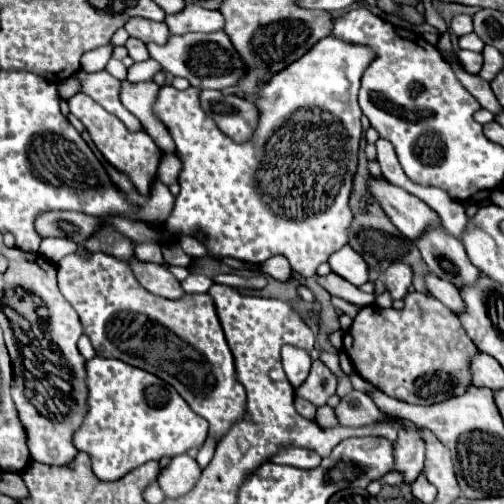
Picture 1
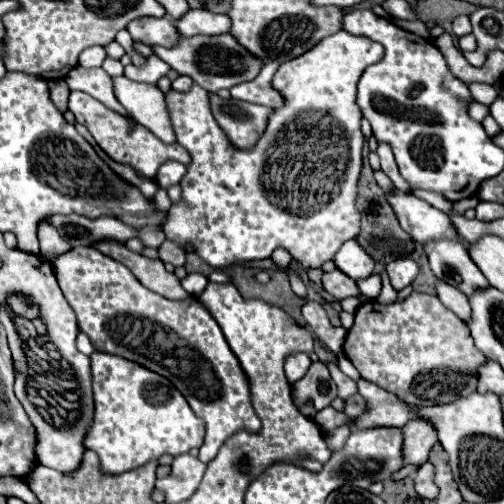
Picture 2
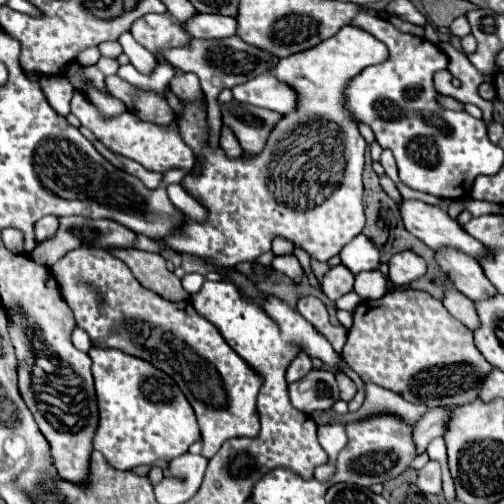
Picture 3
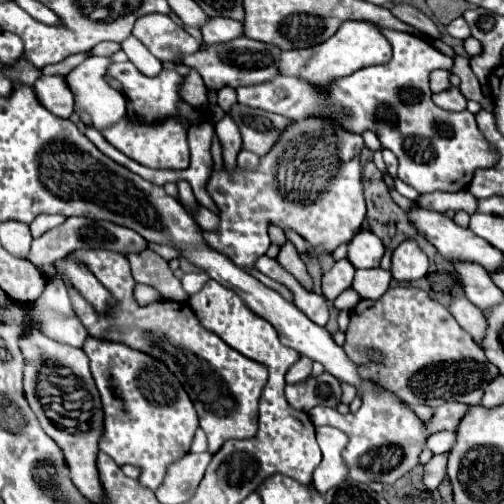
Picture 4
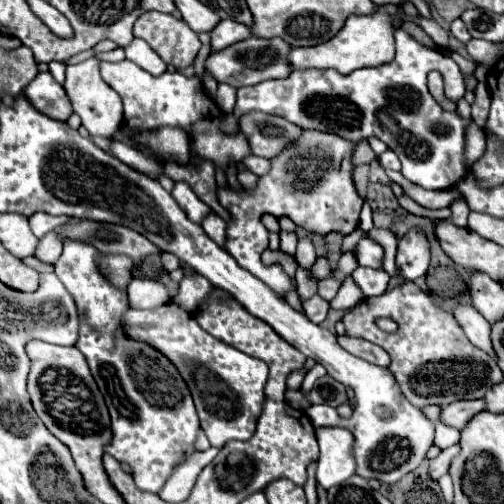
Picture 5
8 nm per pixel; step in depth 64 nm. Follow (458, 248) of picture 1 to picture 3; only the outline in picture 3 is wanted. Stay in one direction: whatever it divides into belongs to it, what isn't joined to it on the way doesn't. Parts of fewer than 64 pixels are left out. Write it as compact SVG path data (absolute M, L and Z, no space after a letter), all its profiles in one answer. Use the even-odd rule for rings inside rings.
M444 248L436 252L436 260L446 278L472 302L488 300L498 294L494 284L484 276L484 270L476 258L464 256L452 248Z

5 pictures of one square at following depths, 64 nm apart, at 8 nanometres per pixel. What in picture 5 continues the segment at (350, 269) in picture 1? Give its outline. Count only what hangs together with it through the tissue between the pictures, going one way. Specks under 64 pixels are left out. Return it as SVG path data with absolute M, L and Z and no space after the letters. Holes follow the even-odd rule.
M364 238L364 240L358 242L358 246L354 248L354 252L356 252L356 258L358 258L360 266L368 266L368 268L374 268L374 270L382 268L384 252L382 252L380 244Z

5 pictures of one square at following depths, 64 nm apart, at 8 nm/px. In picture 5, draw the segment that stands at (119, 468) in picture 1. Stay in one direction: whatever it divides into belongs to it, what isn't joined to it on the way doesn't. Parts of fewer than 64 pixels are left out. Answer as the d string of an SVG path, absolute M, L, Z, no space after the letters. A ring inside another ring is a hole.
M60 236L62 256L54 264L58 280L72 294L78 316L80 336L76 348L86 356L90 372L106 400L112 418L114 440L106 452L132 468L136 486L146 492L160 492L172 468L196 452L196 436L200 430L198 414L176 366L150 344L126 336L122 318L128 310L126 288L116 288L98 268L100 252L84 242ZM172 382L172 384L168 384Z

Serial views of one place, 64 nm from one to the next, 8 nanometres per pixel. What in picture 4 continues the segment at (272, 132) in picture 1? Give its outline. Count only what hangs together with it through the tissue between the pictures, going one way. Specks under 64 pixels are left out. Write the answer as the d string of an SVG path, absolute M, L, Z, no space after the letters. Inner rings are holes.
M348 20L324 44L316 44L312 48L304 48L304 50L282 52L280 74L302 76L316 86L322 86L322 84L326 86L334 78L348 76L348 74L352 74L360 68L366 68L366 66L384 64L390 58L392 58L392 44L388 44L388 38L382 34L378 24L372 24L366 20ZM308 118L304 122L292 122L292 126L282 132L280 142L262 158L258 170L242 170L236 168L234 174L222 170L212 170L208 192L212 200L220 208L220 226L216 232L204 232L204 240L218 252L224 252L236 266L254 268L258 258L266 254L270 246L268 224L274 222L280 228L294 228L302 238L306 238L312 246L324 246L328 252L334 252L338 244L352 240L352 236L360 230L366 204L360 186L360 150L364 148L364 140L358 134L344 132L336 128L332 122Z

